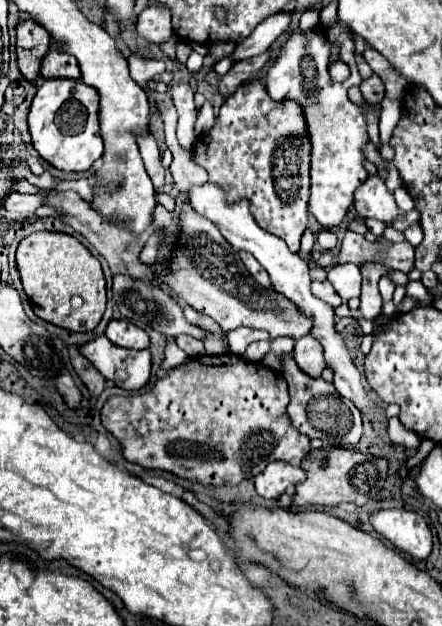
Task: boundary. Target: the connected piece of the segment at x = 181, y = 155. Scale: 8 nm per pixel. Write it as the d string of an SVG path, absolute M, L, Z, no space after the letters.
M163 107L163 121L165 121L165 143L169 151L173 153L173 163L169 171L178 190L183 193L183 199L187 201L187 189L189 185L199 185L207 181L207 171L195 163L193 151L187 151L179 145L175 137L175 125L177 125L177 113L171 107Z

